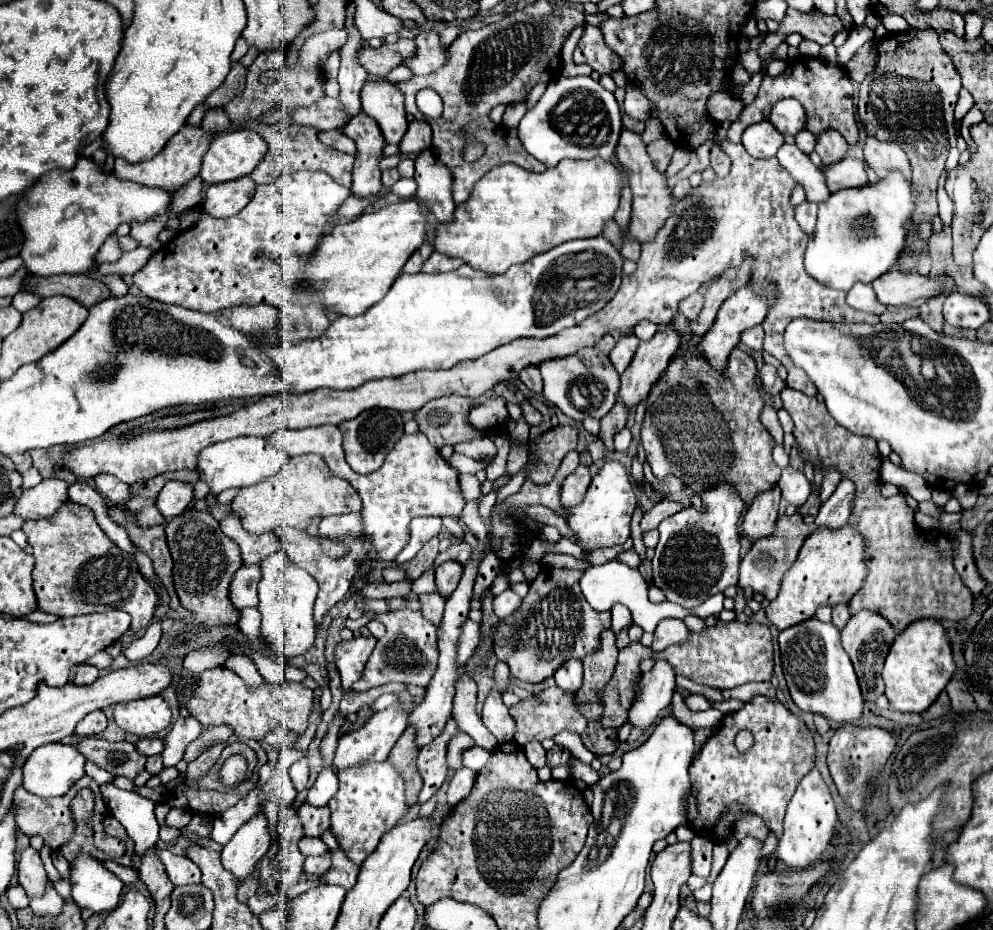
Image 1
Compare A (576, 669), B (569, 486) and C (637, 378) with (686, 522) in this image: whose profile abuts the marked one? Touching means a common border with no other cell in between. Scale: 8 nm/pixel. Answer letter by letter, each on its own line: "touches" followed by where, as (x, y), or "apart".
A: apart
B: apart
C: apart

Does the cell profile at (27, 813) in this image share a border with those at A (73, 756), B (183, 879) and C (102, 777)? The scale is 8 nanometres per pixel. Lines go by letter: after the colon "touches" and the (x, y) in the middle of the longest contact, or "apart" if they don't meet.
A: touches (51, 796)
B: apart
C: touches (92, 779)

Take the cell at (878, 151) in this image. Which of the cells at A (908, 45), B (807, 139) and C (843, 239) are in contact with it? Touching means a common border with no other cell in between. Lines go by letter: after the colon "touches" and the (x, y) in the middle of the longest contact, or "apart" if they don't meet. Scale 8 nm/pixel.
A: touches (900, 147)
B: apart
C: touches (896, 169)

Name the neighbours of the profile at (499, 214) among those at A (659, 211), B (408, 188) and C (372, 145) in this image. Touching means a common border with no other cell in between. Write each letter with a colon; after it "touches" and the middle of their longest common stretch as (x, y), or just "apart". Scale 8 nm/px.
A: touches (626, 169)
B: apart
C: apart

